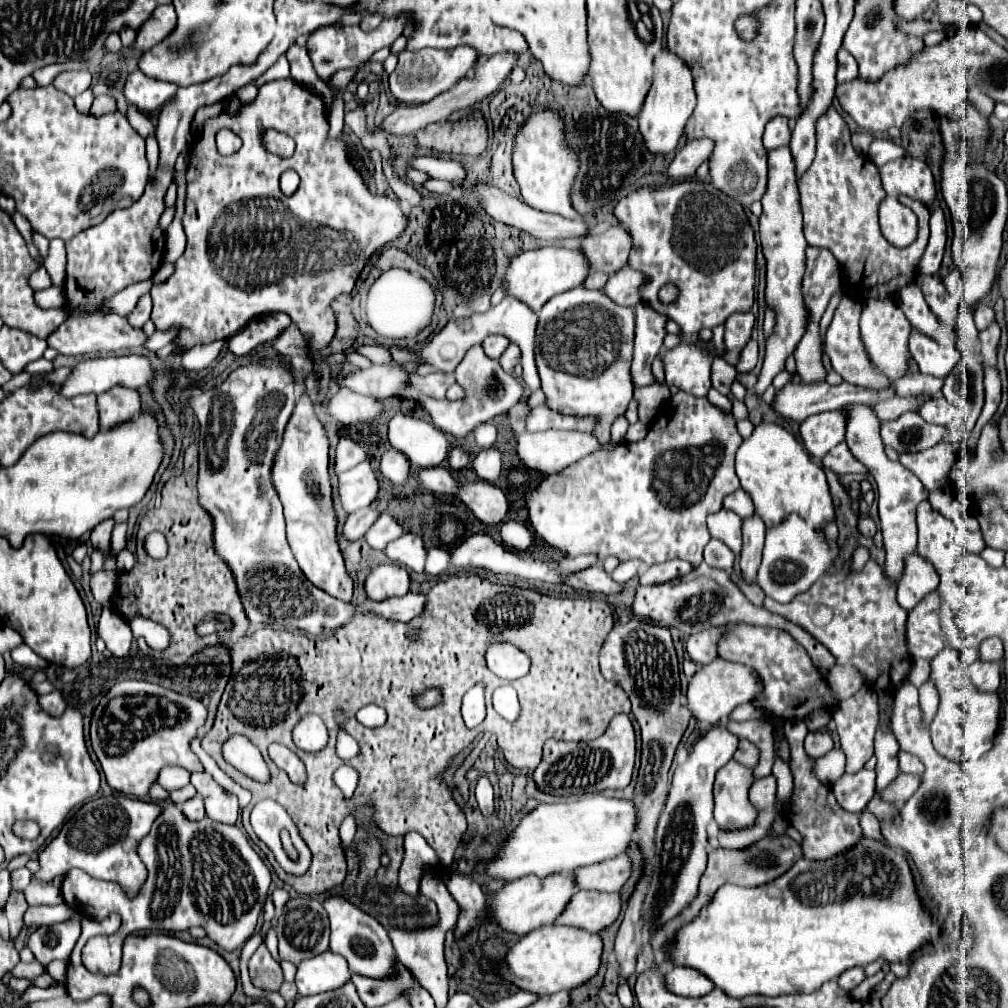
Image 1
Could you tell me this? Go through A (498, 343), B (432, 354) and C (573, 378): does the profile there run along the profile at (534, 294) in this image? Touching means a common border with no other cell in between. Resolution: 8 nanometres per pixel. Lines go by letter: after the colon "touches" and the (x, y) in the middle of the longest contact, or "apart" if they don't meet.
A: apart
B: touches (522, 301)
C: touches (556, 295)

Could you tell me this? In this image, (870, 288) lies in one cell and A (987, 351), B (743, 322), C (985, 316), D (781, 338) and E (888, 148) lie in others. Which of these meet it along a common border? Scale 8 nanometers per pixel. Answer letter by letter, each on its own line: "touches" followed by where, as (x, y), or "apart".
A: apart
B: apart
C: apart
D: touches (801, 212)
E: touches (871, 161)

